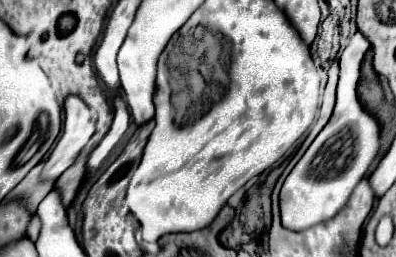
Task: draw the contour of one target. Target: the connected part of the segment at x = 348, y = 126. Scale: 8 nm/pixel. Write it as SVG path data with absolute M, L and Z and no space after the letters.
M358 30L350 36L348 46L340 54L340 80L334 114L310 144L306 154L300 158L300 162L294 166L280 192L282 226L288 230L306 230L338 214L354 186L366 178L370 164L380 148L380 126L376 118L362 108L356 92L356 84L360 80L360 64L368 48L370 42Z

